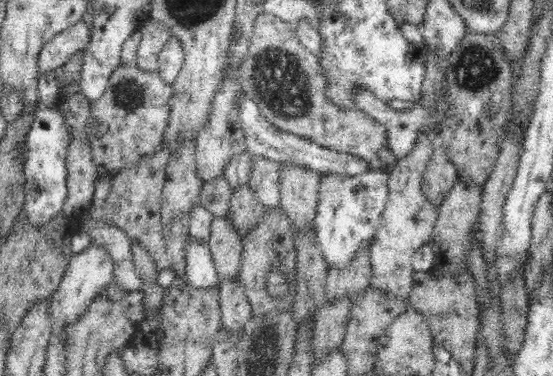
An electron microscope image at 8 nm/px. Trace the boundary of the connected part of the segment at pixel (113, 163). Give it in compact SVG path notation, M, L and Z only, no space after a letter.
M120 64L110 75L106 92L96 102L90 102L91 117L102 126L108 126L107 133L90 137L91 155L98 173L113 179L122 170L130 170L142 157L149 157L162 146L162 137L170 118L170 100L174 94L172 86L161 79L157 70L147 72L137 64Z

